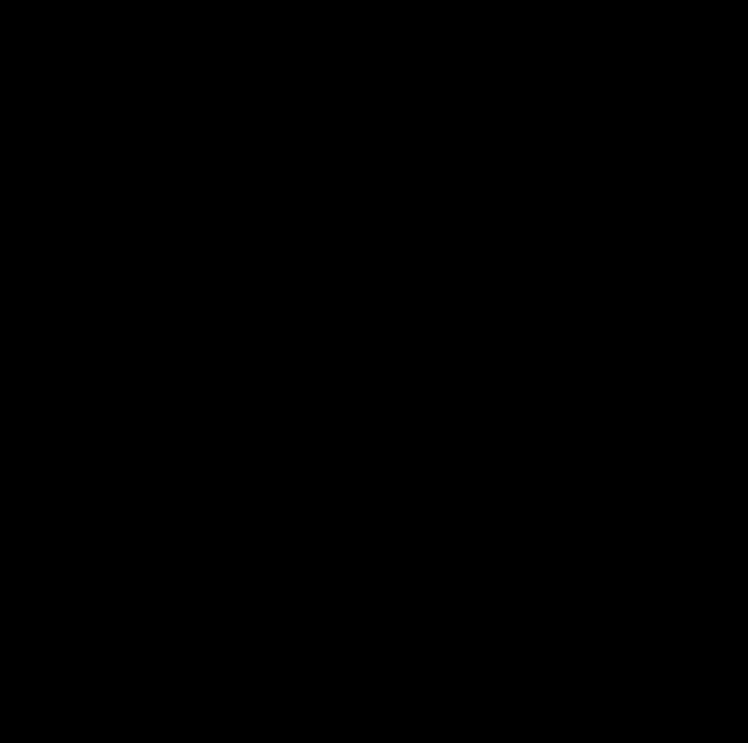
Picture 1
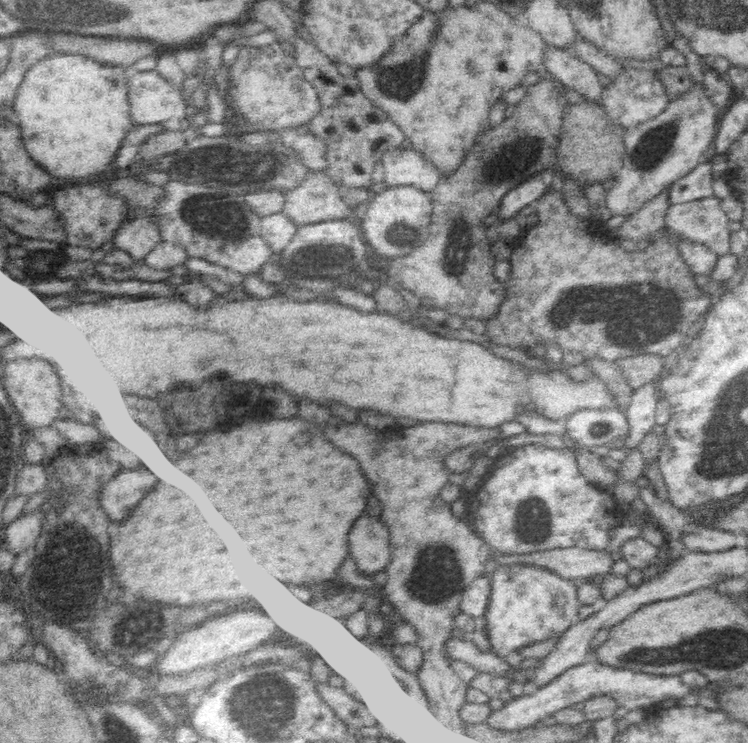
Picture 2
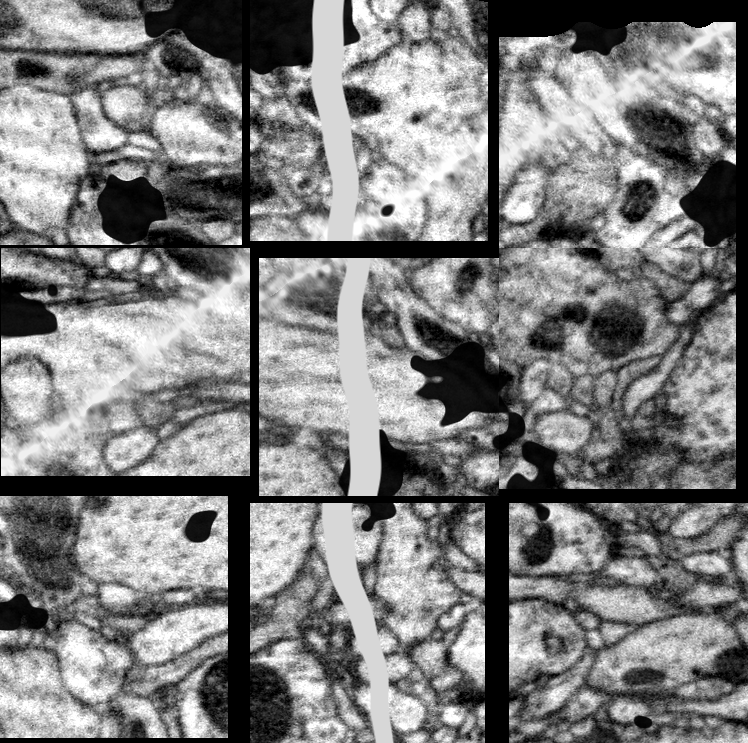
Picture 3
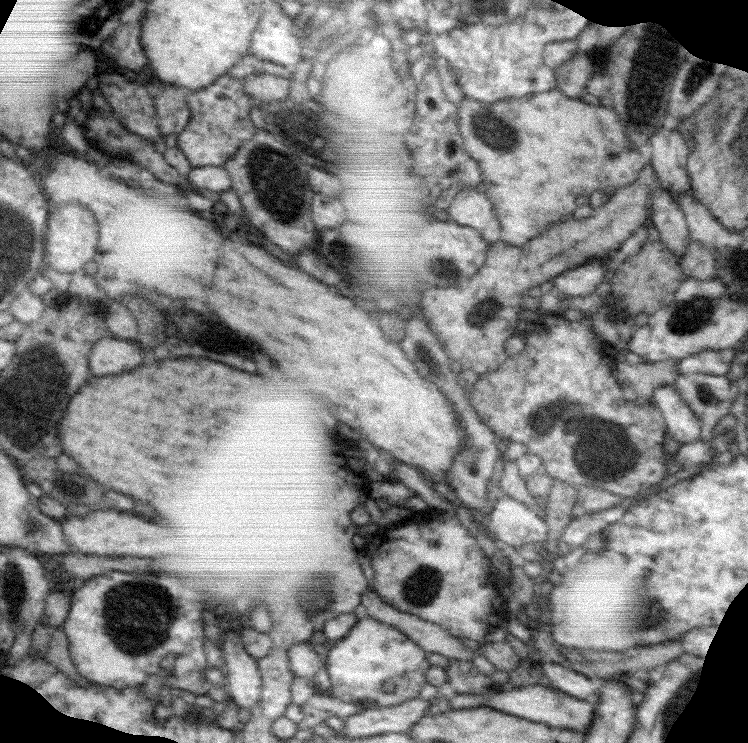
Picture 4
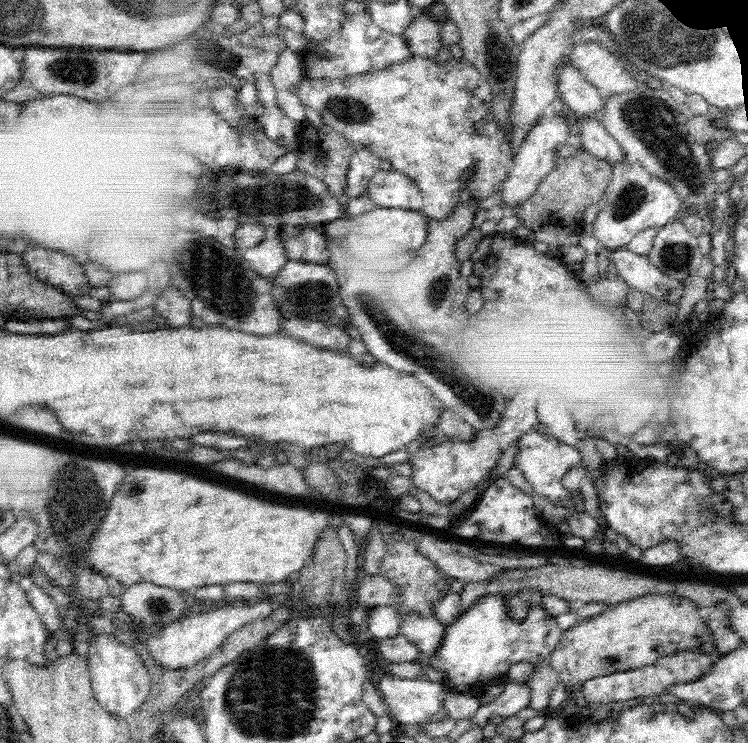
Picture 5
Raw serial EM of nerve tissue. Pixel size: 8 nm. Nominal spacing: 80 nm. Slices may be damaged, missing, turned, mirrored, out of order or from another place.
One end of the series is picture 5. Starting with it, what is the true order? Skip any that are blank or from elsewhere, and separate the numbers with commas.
5, 3, 4, 2

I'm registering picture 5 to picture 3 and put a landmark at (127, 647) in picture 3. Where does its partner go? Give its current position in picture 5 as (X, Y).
(156, 644)

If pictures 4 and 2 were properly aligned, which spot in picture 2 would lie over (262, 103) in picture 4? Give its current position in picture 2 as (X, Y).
(170, 164)

